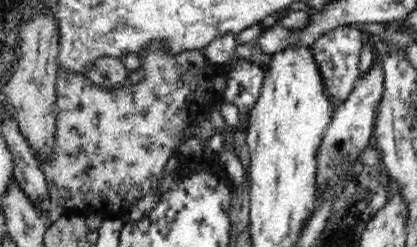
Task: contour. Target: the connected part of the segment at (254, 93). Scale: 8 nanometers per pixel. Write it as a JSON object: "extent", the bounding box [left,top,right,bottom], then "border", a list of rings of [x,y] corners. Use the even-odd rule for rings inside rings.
{"extent":[223,58,265,127],"border":[[[241,58],[241,61],[231,68],[223,101],[234,103],[240,111],[240,116],[247,118],[244,119],[244,127],[249,126],[249,116],[245,112],[250,111],[258,102],[264,83],[265,73],[260,65]]]}

